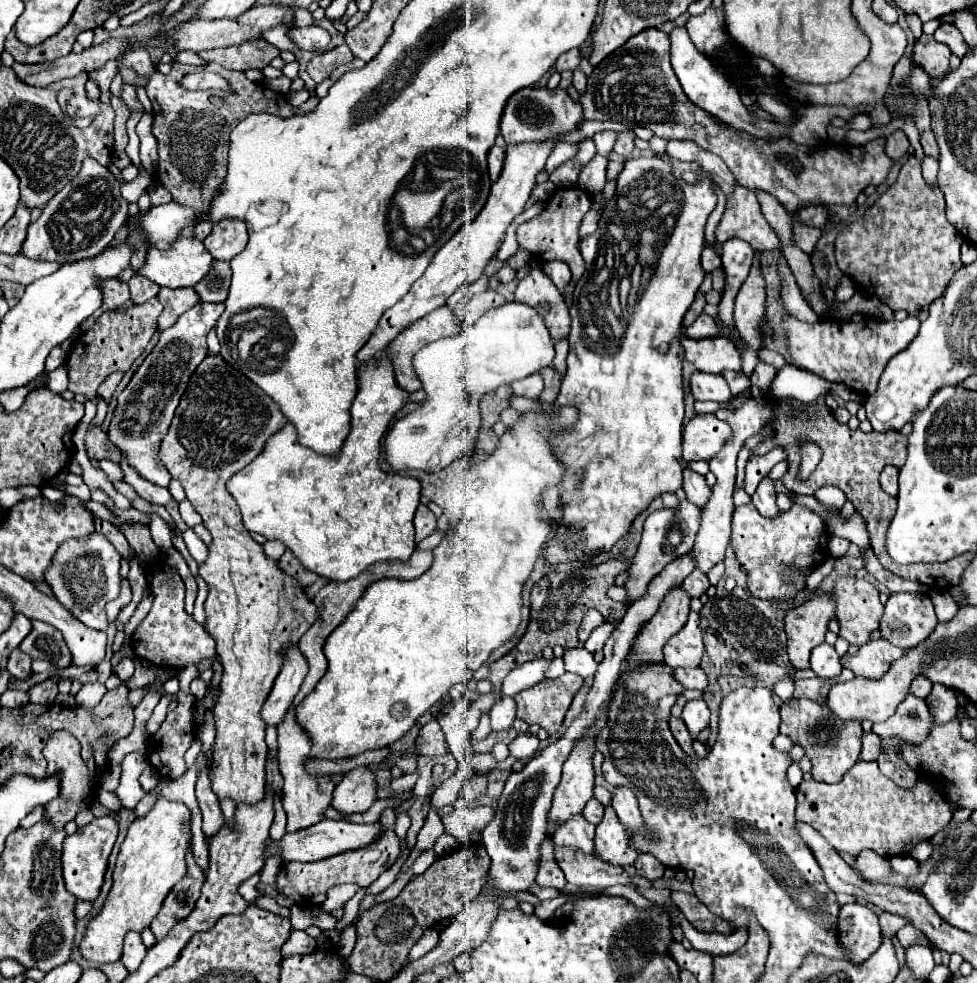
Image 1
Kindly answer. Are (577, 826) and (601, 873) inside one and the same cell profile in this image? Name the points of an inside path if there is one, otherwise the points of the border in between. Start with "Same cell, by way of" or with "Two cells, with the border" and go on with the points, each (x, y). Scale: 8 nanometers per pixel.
Two cells, with the border (555, 845), (572, 847), (577, 851), (582, 851), (591, 855), (596, 855)

